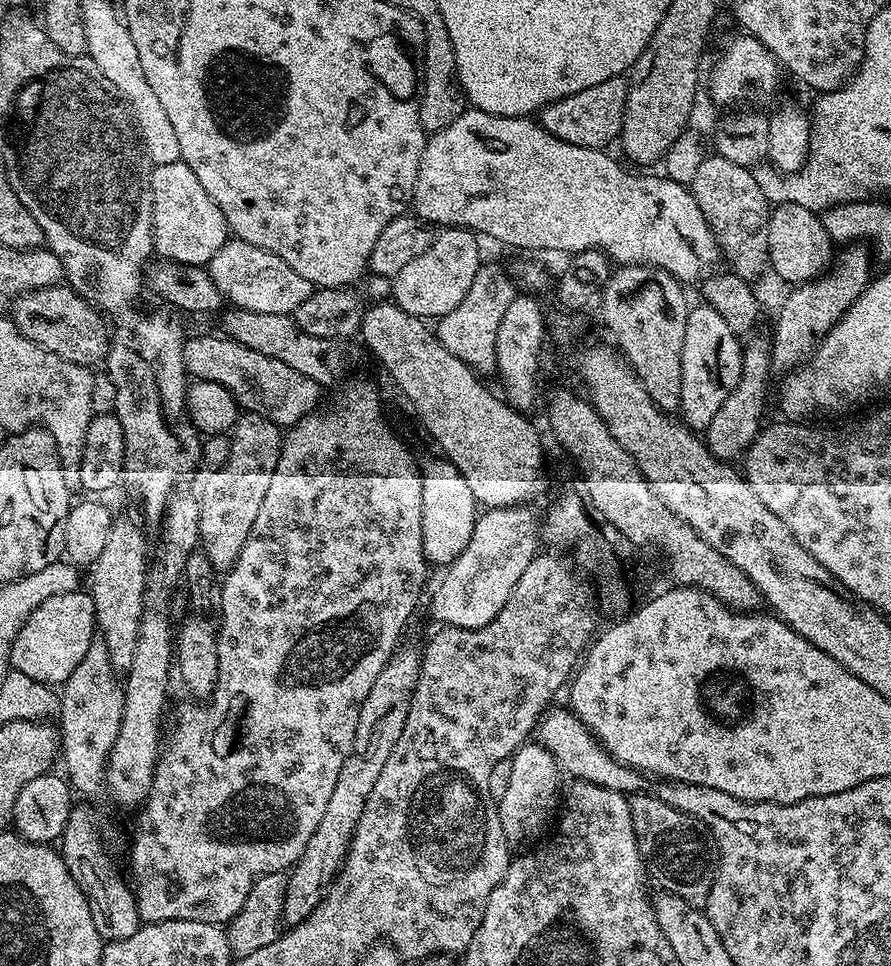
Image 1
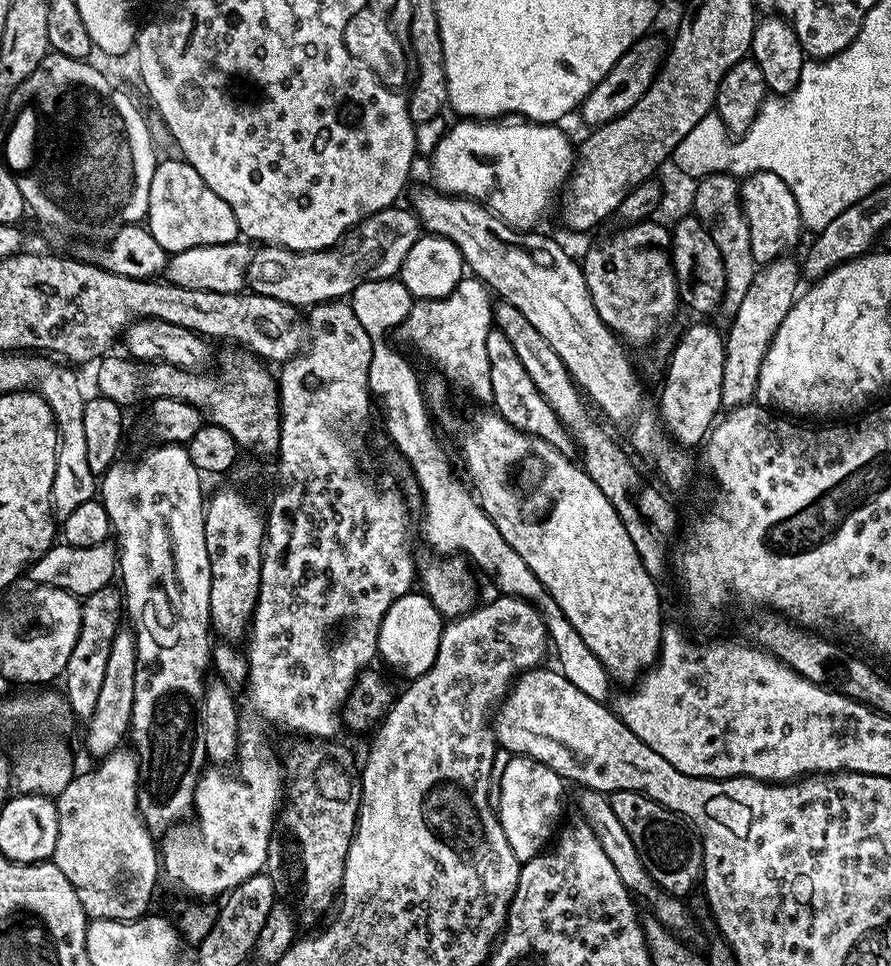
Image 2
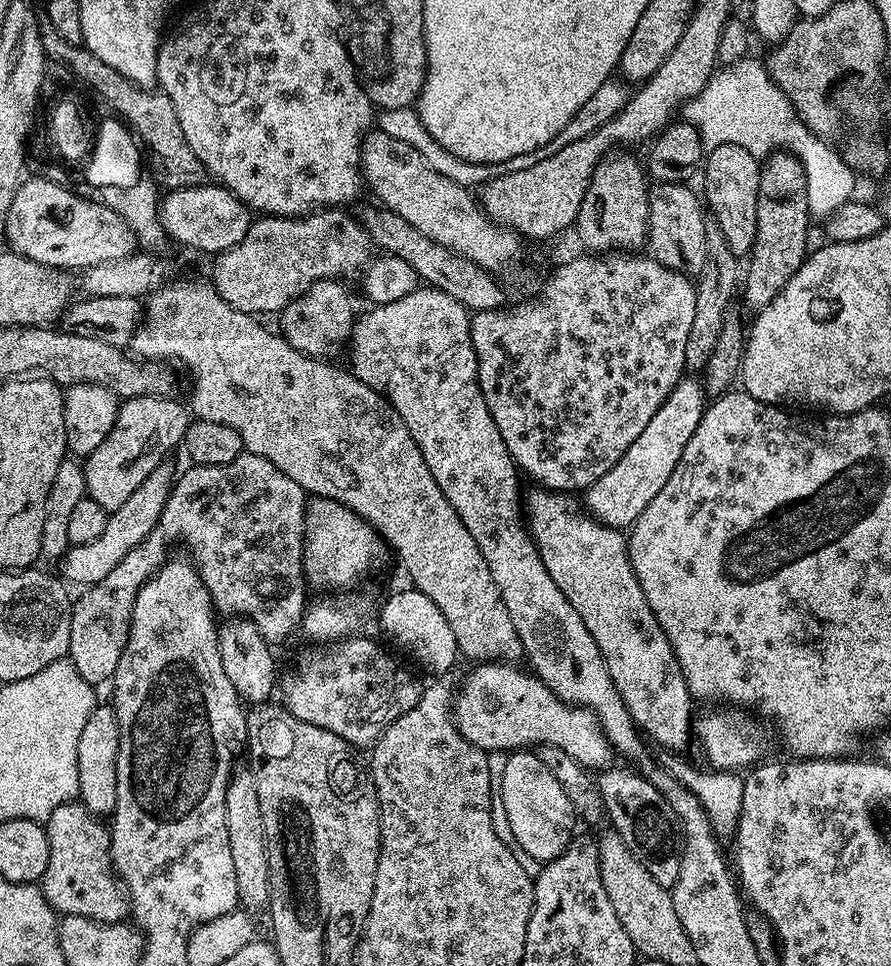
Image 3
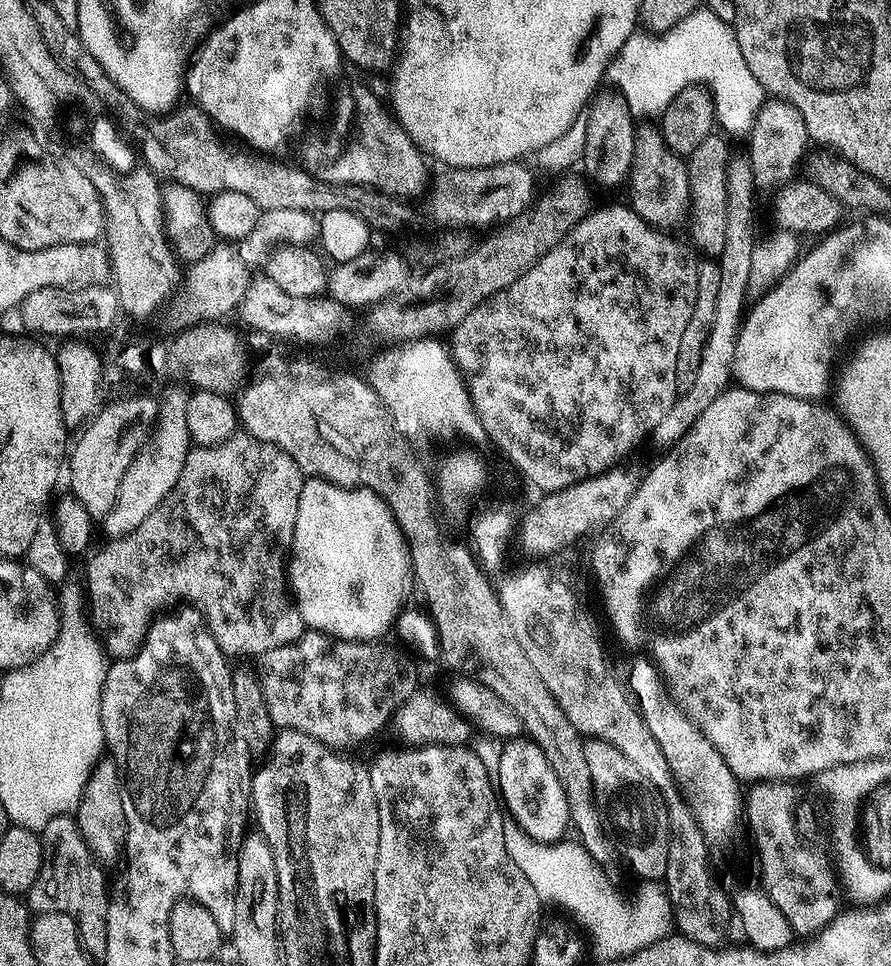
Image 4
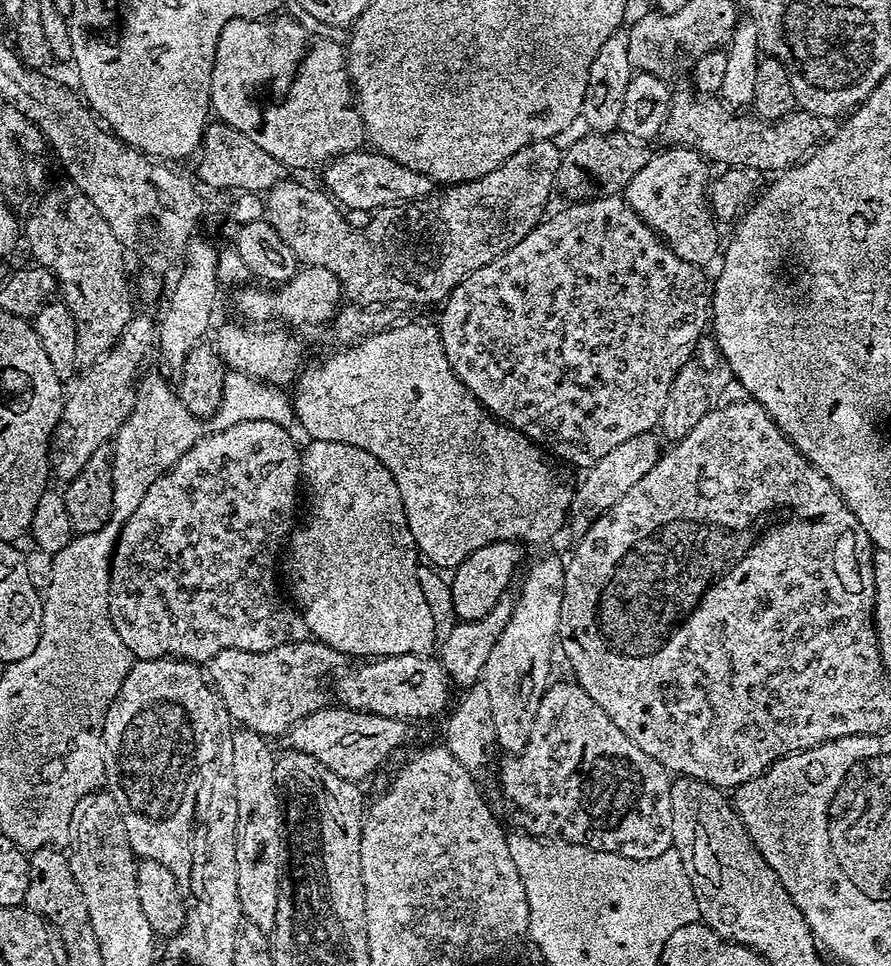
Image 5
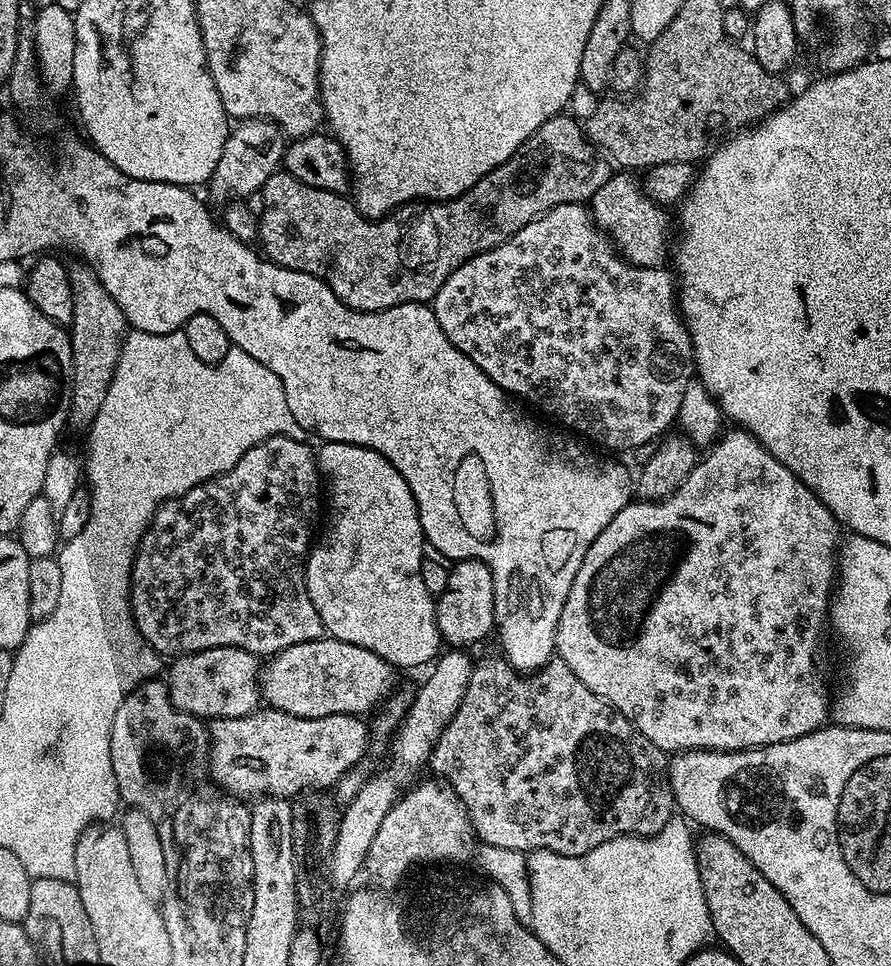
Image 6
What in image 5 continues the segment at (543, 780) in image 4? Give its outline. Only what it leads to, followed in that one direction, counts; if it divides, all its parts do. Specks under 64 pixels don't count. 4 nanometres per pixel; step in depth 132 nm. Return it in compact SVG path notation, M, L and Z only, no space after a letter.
M544 560L541 564L529 566L528 573L520 584L520 597L515 597L510 622L506 622L506 630L502 630L498 642L494 642L494 650L490 650L490 658L486 658L482 687L486 690L486 694L490 694L490 710L494 718L496 744L504 747L508 754L519 754L523 751L530 738L534 714L538 714L538 702L544 697L544 689L553 679L552 651L555 653L558 648L564 569L565 565L561 561L559 564L556 560Z

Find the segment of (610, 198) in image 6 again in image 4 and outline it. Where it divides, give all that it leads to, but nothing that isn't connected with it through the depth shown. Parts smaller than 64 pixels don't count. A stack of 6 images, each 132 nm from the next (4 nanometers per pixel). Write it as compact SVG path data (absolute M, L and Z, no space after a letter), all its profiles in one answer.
M711 134L687 157L688 198L690 215L687 217L688 232L692 240L708 258L719 257L722 246L726 246L726 168L730 151L723 135Z

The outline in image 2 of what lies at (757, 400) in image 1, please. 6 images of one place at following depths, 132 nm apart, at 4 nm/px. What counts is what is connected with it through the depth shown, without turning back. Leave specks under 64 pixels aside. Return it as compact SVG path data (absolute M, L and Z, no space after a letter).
M791 255L772 260L769 264L757 267L754 282L750 282L750 290L746 290L746 298L738 305L738 314L730 318L732 324L726 328L724 336L724 361L722 362L722 398L721 405L731 410L743 404L753 403L758 374L762 371L762 362L766 358L766 350L770 350L770 342L774 334L778 334L778 326L782 326L782 318L790 314L792 303L801 291L802 268L792 261Z

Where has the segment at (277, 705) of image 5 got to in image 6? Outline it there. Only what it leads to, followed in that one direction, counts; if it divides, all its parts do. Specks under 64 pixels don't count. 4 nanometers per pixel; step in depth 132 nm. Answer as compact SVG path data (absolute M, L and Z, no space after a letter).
M208 647L177 655L166 670L168 692L174 706L206 720L244 717L260 704L260 660L240 647Z

